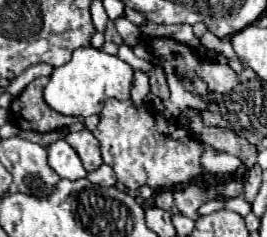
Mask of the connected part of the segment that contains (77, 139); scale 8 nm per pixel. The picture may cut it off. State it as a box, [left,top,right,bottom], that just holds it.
[64,130,102,172]

